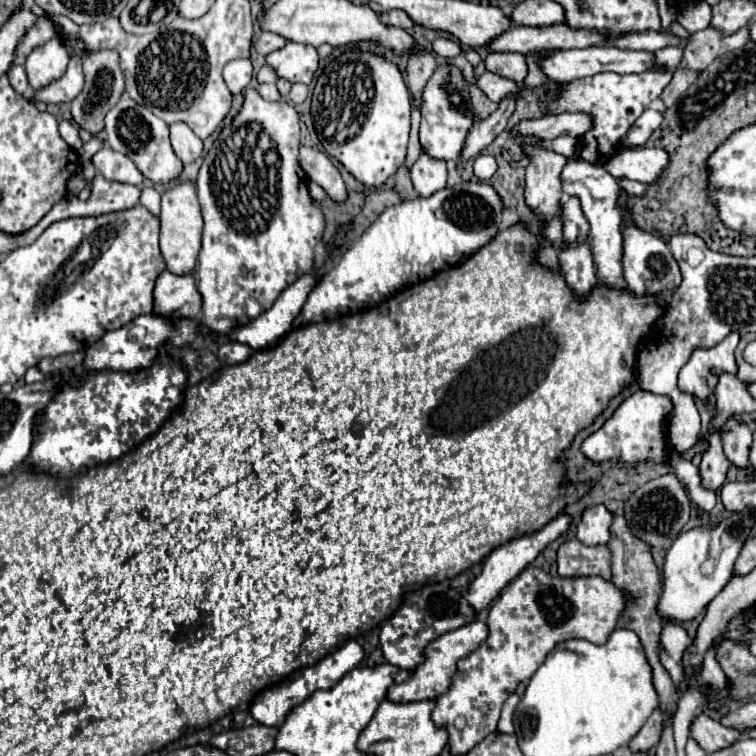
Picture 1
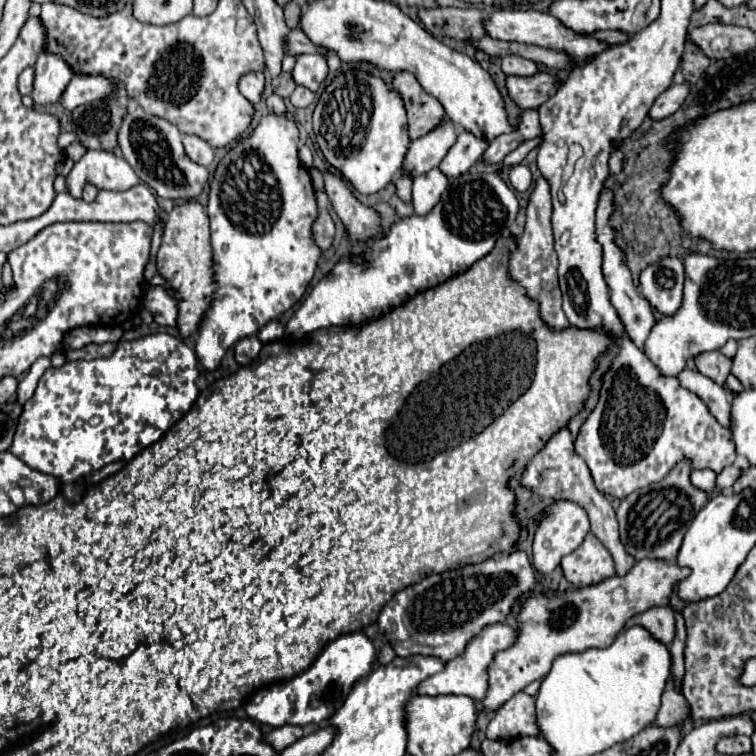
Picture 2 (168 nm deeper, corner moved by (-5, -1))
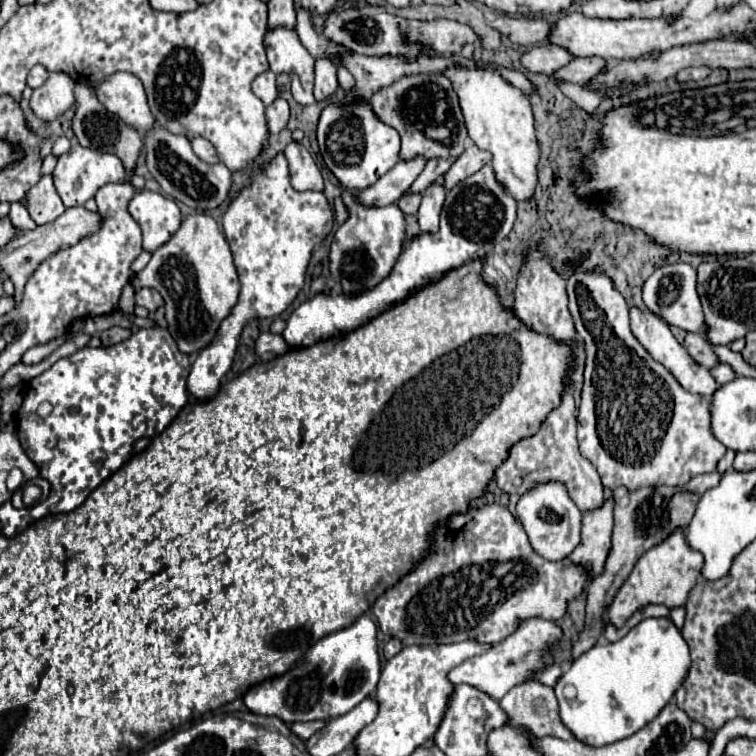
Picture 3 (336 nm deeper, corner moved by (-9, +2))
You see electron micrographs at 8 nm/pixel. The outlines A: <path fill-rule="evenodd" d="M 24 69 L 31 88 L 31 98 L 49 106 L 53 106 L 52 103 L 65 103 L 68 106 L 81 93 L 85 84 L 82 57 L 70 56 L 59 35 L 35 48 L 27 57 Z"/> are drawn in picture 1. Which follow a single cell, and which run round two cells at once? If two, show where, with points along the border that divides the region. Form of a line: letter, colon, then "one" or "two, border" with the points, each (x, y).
A: two, border (70, 56), (64, 72), (58, 78), (39, 90), (31, 92)

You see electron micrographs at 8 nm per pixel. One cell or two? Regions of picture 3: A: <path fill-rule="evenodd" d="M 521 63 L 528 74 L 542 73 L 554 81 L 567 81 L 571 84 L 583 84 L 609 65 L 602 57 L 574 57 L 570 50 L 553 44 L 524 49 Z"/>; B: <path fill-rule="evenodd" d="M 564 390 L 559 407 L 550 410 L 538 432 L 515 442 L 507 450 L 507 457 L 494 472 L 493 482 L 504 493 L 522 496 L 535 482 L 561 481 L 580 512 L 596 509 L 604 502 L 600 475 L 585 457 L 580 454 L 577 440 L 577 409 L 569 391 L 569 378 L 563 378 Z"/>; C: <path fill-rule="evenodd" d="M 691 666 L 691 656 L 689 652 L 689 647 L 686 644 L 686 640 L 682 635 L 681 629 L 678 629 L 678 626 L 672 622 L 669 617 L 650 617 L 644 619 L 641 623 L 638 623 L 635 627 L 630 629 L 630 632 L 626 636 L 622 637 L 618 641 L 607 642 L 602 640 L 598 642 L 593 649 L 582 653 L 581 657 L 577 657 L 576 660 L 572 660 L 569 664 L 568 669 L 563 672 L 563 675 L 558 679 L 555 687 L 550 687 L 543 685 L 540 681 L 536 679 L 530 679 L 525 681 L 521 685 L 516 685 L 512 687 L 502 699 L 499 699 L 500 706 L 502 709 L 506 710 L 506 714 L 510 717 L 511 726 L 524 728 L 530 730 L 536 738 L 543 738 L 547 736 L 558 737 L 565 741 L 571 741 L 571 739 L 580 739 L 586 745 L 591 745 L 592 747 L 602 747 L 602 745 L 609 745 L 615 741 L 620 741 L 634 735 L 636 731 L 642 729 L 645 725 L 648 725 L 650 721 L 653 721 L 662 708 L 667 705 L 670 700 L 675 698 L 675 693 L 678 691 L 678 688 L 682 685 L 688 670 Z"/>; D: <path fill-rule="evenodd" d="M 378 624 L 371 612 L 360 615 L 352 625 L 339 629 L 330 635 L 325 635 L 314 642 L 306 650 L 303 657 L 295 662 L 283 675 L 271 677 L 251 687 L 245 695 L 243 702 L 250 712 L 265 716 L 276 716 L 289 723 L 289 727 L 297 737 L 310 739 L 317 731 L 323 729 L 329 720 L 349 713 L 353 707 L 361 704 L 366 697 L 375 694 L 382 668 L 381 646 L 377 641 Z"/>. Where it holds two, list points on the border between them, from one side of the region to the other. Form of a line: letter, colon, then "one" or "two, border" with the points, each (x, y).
A: two, border (575, 58), (568, 64), (561, 66), (552, 76)
B: one
C: two, border (553, 687), (554, 696), (557, 700), (559, 719), (574, 737)
D: two, border (327, 721), (315, 719), (296, 721), (289, 724)

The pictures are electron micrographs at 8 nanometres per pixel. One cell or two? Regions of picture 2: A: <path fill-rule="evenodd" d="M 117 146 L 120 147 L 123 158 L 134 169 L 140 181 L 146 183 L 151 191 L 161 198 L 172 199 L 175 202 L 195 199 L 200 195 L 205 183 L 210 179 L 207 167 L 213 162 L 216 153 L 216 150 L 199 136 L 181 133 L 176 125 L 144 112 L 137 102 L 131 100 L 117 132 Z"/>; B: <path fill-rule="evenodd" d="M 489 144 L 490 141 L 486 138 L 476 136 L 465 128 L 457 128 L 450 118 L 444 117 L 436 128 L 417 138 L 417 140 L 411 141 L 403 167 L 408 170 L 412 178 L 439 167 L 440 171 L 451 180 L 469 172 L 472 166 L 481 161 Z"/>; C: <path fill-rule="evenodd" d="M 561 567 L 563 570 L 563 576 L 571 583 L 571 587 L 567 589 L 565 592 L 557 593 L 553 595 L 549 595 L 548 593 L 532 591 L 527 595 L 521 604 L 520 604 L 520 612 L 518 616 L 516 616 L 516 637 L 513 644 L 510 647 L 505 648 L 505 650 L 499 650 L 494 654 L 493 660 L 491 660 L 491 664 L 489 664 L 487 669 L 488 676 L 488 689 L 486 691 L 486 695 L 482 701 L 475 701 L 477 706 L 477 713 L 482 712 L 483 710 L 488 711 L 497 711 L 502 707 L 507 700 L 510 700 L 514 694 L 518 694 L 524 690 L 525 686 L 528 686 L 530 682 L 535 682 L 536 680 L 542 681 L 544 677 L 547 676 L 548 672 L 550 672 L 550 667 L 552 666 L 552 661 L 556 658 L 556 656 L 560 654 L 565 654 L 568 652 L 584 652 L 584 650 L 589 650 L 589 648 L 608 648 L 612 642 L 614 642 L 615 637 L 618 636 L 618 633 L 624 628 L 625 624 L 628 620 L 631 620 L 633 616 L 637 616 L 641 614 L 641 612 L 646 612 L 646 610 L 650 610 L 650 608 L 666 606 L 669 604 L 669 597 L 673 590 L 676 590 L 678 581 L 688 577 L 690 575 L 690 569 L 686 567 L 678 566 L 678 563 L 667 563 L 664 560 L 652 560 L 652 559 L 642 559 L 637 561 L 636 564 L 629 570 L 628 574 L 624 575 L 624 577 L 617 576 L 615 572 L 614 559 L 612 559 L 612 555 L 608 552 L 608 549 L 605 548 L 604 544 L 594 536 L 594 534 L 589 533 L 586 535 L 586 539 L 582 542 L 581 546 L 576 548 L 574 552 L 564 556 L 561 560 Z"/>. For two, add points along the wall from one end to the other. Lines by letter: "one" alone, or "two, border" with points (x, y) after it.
A: two, border (183, 134), (181, 141), (185, 153), (193, 161), (206, 167)
B: two, border (458, 128), (456, 130), (456, 139), (441, 159), (439, 166)
C: two, border (616, 575), (611, 575), (590, 585), (572, 586)

